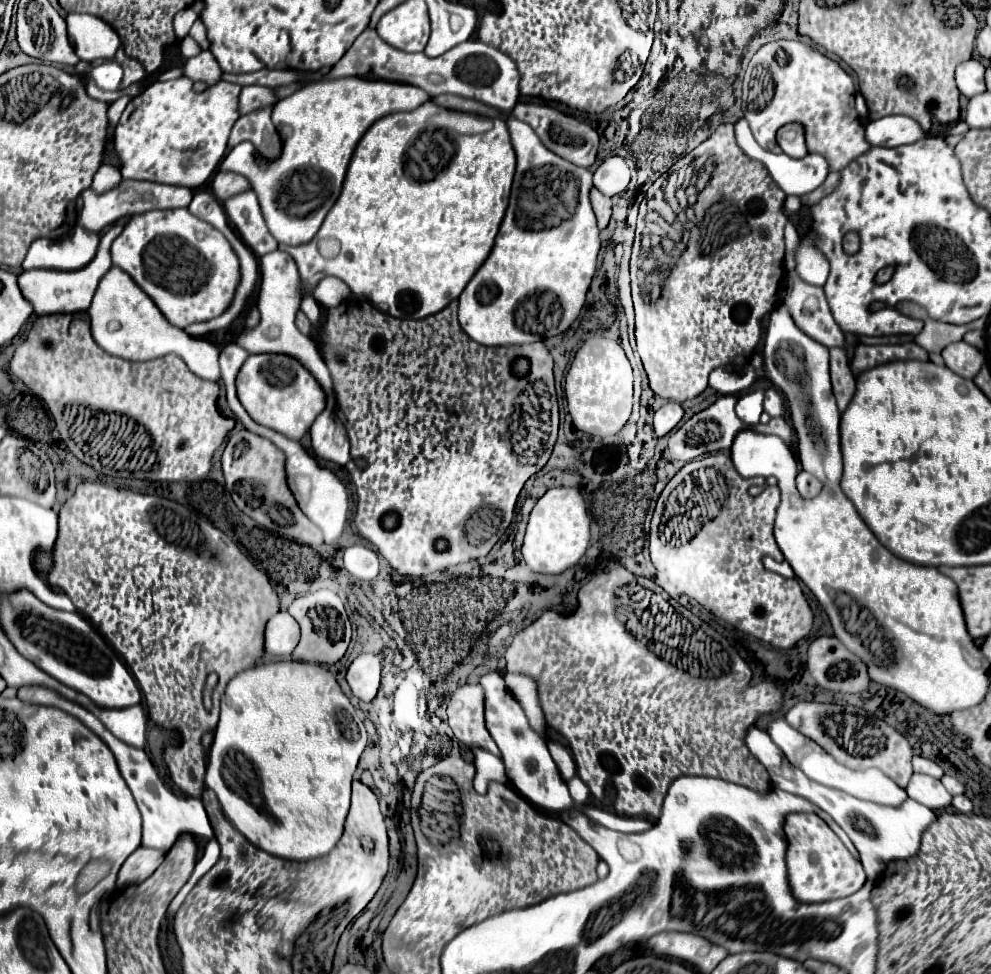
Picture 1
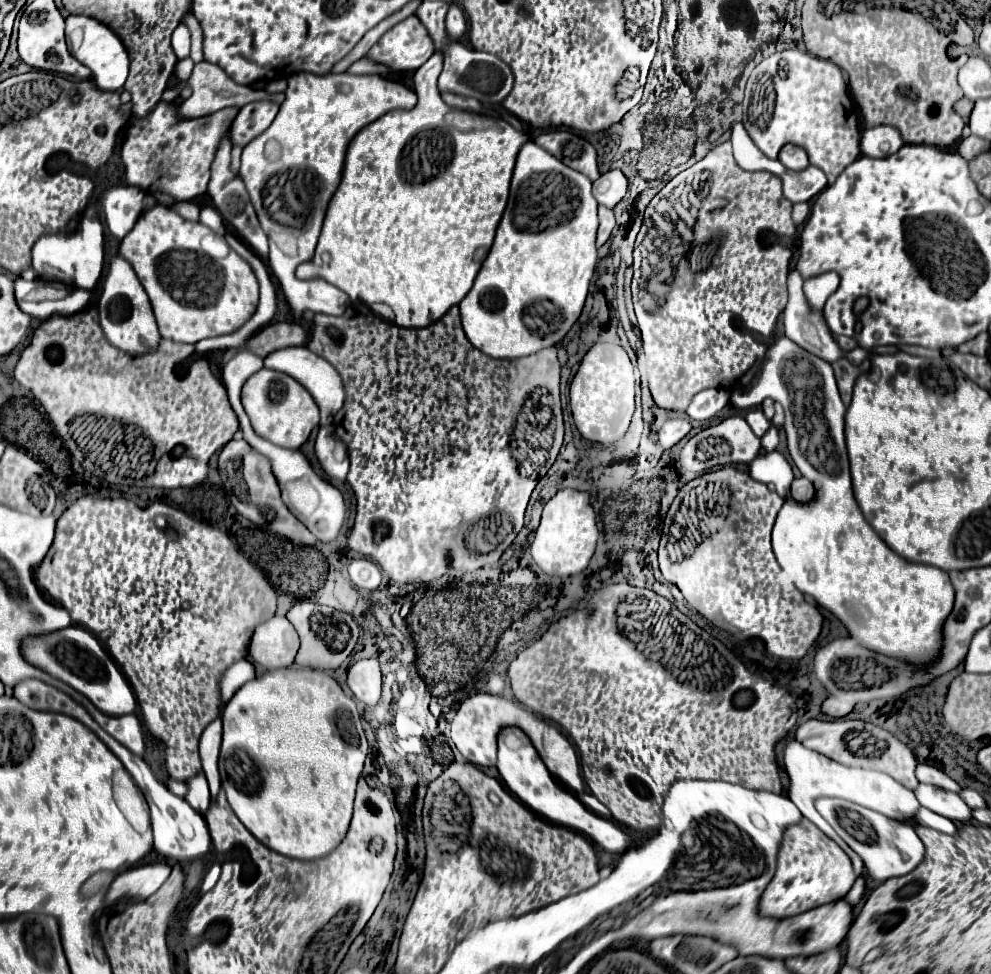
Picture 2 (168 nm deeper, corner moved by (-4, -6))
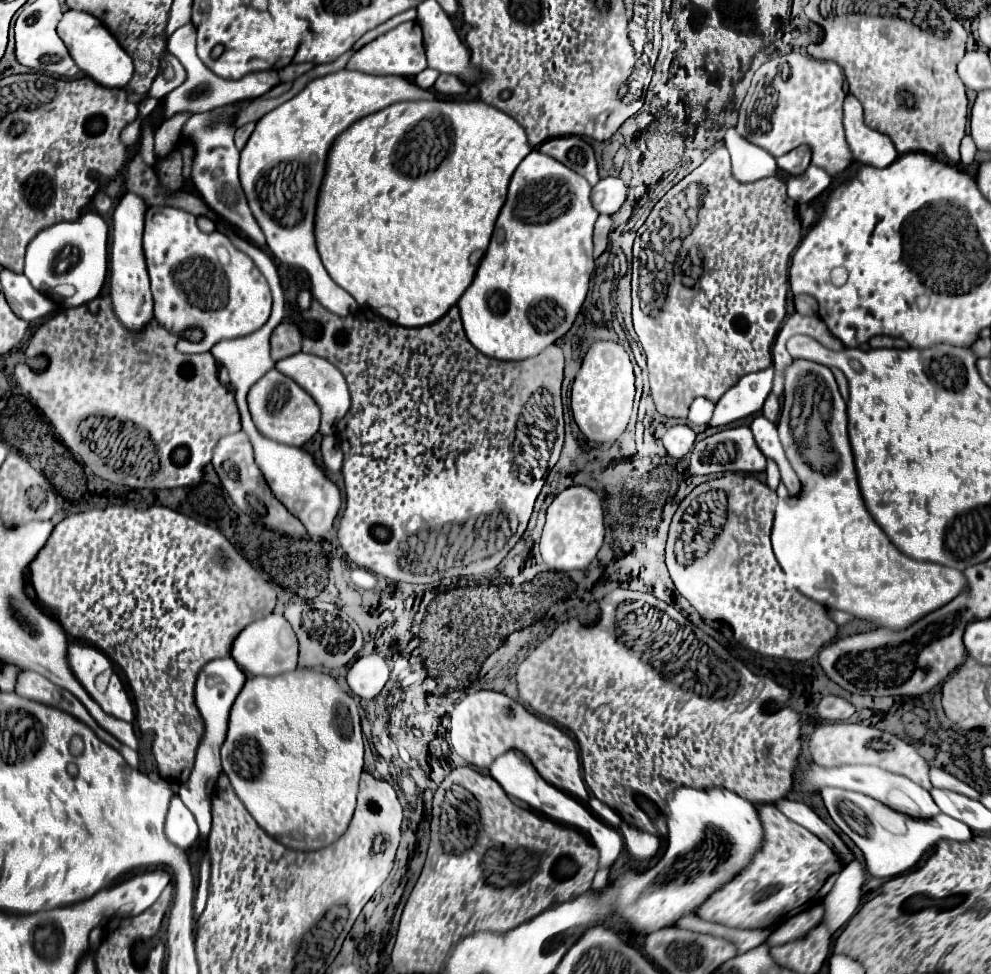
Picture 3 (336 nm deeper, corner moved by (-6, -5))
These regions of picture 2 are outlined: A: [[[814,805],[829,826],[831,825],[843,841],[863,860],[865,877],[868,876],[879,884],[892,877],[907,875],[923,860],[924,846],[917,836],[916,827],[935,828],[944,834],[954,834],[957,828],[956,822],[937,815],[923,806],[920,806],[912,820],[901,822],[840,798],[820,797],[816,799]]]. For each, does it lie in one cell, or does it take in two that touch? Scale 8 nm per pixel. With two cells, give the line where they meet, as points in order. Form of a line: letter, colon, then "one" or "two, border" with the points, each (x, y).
A: one

